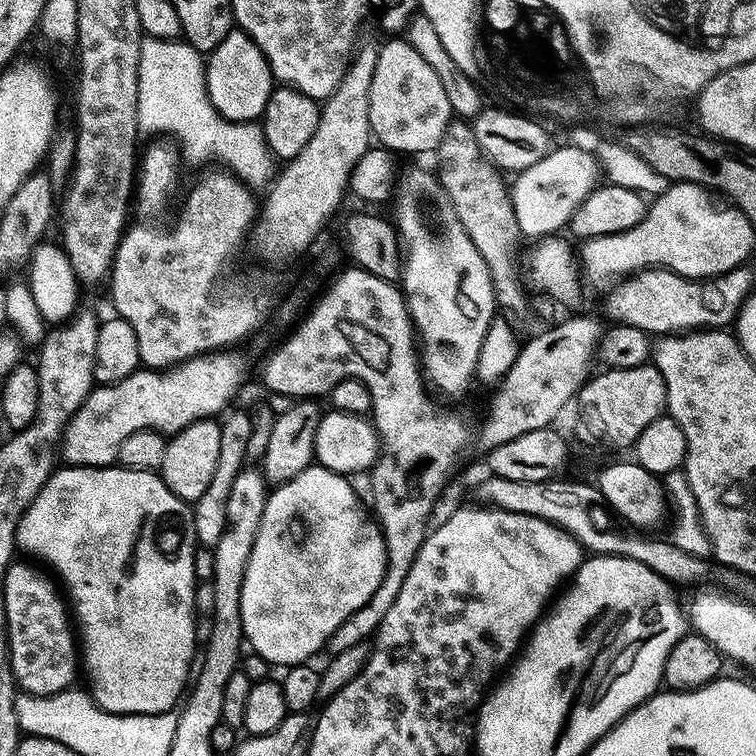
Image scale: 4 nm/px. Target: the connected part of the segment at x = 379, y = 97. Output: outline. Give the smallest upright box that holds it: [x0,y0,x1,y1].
[370,38,453,154]

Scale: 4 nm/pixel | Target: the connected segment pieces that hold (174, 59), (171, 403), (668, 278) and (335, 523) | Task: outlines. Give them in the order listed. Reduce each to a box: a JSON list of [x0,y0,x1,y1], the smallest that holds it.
[[138,39,274,189],[58,350,244,468],[604,266,752,337],[242,466,384,665]]

